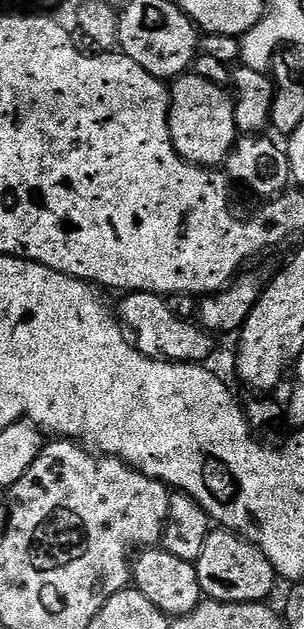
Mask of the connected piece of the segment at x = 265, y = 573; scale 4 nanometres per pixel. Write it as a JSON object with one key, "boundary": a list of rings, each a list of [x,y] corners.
{"boundary":[[[222,527],[216,528],[209,539],[205,539],[205,548],[201,550],[194,566],[200,590],[213,601],[263,603],[268,600],[267,596],[274,591],[275,581],[277,582],[275,568],[256,545]]]}

